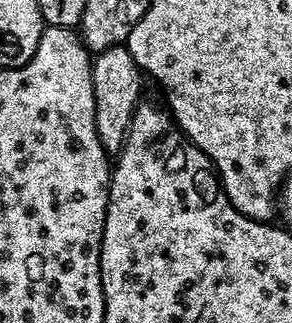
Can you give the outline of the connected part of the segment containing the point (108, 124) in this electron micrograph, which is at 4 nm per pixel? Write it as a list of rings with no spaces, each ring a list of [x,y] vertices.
[[[125,45],[108,47],[93,57],[91,81],[94,85],[95,129],[109,155],[117,155],[128,136],[134,110],[142,98],[142,79],[143,73]]]

